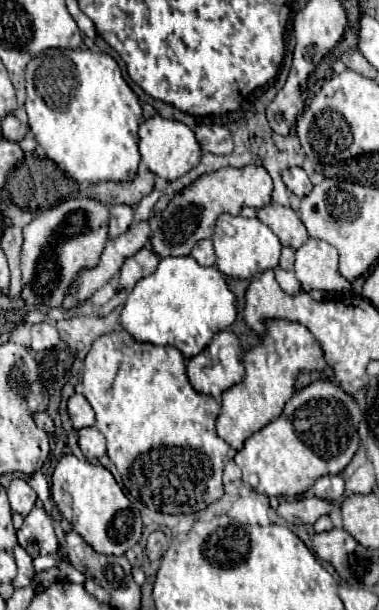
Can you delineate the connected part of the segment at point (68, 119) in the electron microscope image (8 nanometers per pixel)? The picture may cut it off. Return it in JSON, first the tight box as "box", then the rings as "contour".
{"box":[25,49,143,183],"contour":[[[49,49],[29,61],[25,83],[28,132],[37,139],[33,153],[42,149],[42,157],[55,161],[77,183],[125,181],[137,173],[141,161],[137,149],[137,131],[143,119],[141,105],[111,55],[95,55],[83,49]]]}

